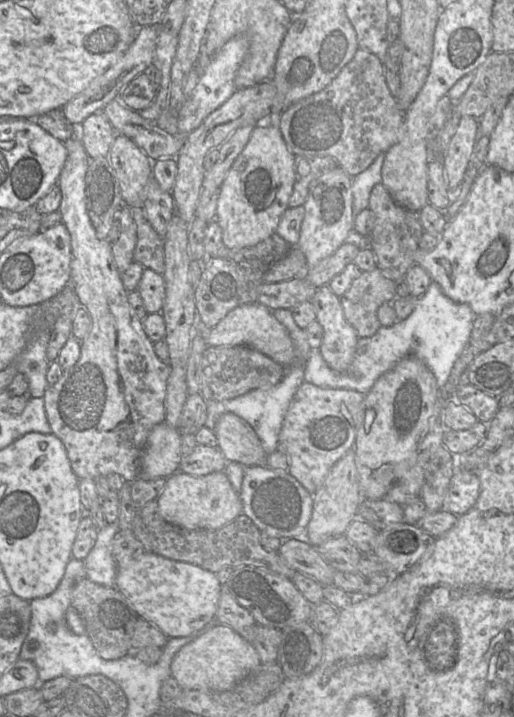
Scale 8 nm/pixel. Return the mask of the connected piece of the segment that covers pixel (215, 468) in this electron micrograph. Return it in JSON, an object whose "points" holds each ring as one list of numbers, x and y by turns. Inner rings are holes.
{"points":[[198,444,191,454,182,457,179,471,192,476,223,472,228,461,217,447]]}

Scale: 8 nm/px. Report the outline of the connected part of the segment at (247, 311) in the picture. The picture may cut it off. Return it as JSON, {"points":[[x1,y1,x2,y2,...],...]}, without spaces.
{"points":[[257,302,237,306,210,330,206,344,214,347,249,346,282,366,289,367,296,362,296,350,288,331,275,318,272,311]]}

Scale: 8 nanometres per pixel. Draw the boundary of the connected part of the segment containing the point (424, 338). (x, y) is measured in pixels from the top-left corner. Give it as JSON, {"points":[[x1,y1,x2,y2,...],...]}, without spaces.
{"points":[[432,281,426,292,415,300,414,310,406,319,397,320,389,327,381,326,373,336,358,339,355,357,345,371,332,370,319,348,311,348,304,364,304,381,321,388,355,390,367,394,381,375,404,357,413,355,429,368,441,389,448,381,455,361,470,341,474,316,467,304,452,301]]}

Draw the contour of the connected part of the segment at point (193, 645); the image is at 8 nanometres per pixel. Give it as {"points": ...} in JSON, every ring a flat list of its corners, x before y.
{"points":[[217,625,181,647,172,659,170,670,183,690,222,692,232,689,260,664,250,641,227,625]]}

